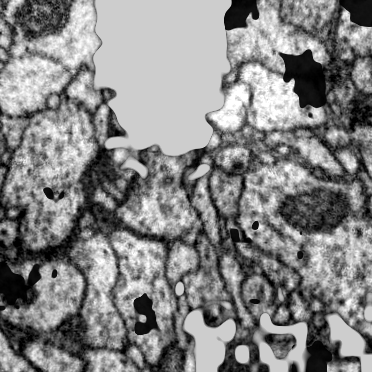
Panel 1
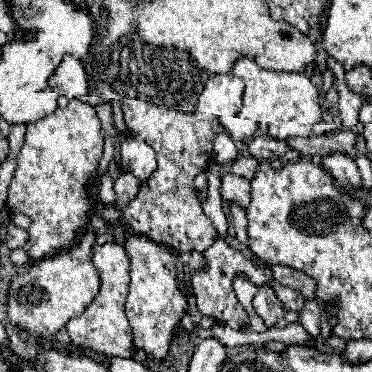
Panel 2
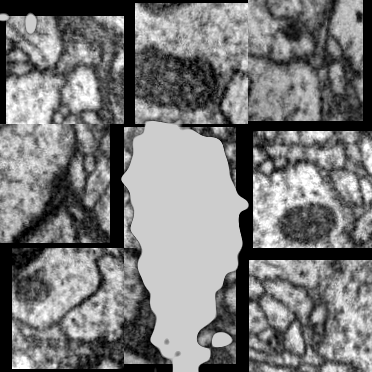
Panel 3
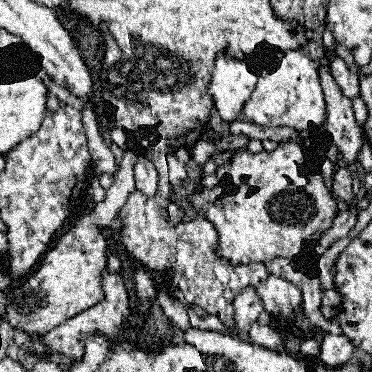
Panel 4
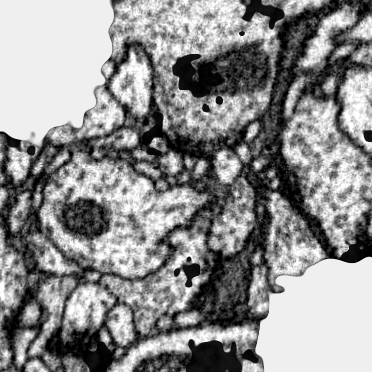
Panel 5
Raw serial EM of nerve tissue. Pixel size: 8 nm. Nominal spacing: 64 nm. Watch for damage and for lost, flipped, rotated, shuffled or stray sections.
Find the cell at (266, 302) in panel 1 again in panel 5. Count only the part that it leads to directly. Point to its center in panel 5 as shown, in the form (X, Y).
(119, 320)

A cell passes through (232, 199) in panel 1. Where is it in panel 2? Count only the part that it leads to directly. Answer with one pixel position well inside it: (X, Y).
(236, 190)

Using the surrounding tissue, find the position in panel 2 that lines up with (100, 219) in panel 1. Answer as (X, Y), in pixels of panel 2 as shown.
(112, 220)

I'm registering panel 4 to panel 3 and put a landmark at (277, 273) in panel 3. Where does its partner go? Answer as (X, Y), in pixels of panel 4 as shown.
(274, 250)

